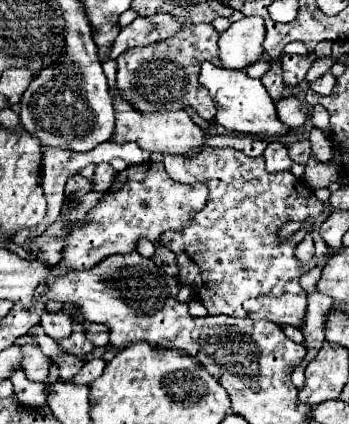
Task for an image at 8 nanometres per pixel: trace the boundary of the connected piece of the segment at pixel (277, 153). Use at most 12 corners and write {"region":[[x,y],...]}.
{"region":[[277,141],[267,145],[266,169],[270,173],[290,170],[287,147]]}

